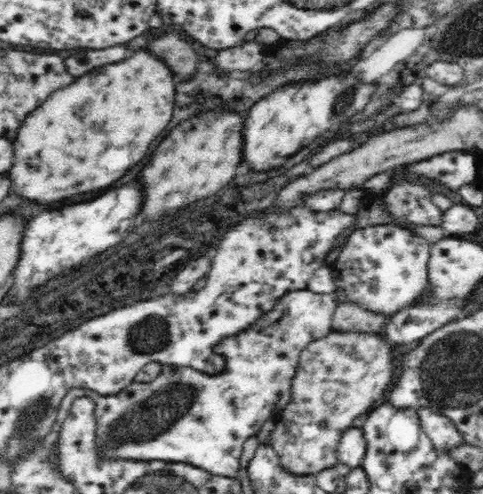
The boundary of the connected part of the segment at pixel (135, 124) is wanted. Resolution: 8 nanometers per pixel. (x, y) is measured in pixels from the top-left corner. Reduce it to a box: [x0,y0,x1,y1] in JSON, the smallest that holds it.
[7,50,172,204]

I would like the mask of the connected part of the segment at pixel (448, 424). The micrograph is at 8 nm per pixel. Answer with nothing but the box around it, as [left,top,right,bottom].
[418,408,466,453]

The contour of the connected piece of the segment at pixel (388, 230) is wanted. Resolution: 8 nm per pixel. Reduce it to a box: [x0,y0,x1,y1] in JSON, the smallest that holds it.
[329,225,431,318]

